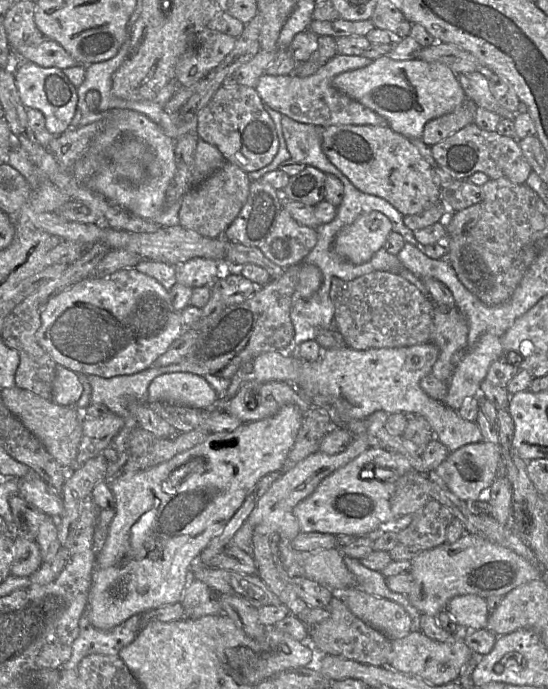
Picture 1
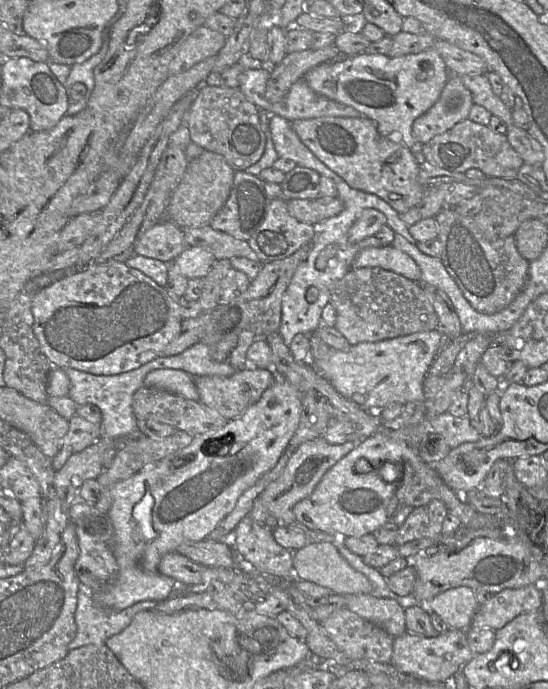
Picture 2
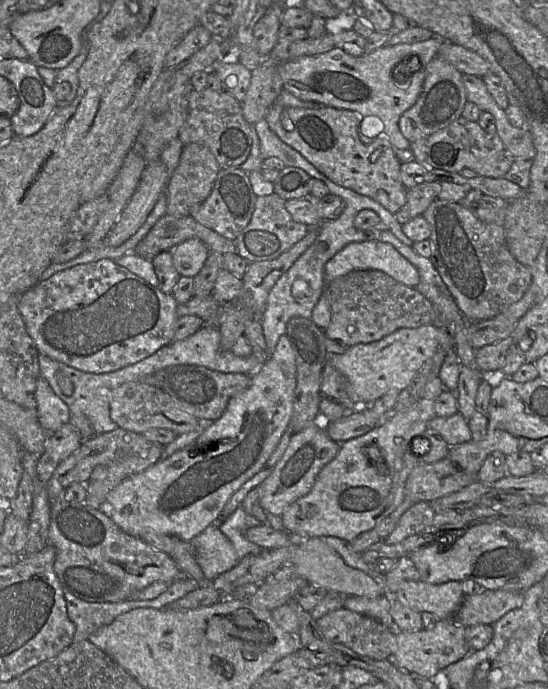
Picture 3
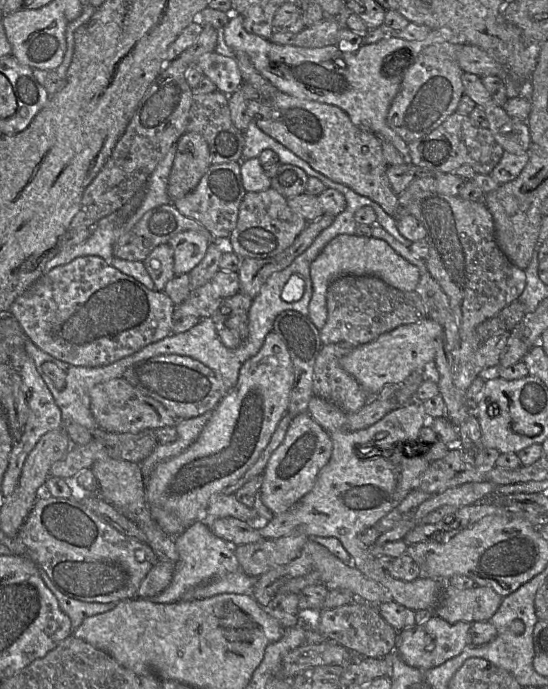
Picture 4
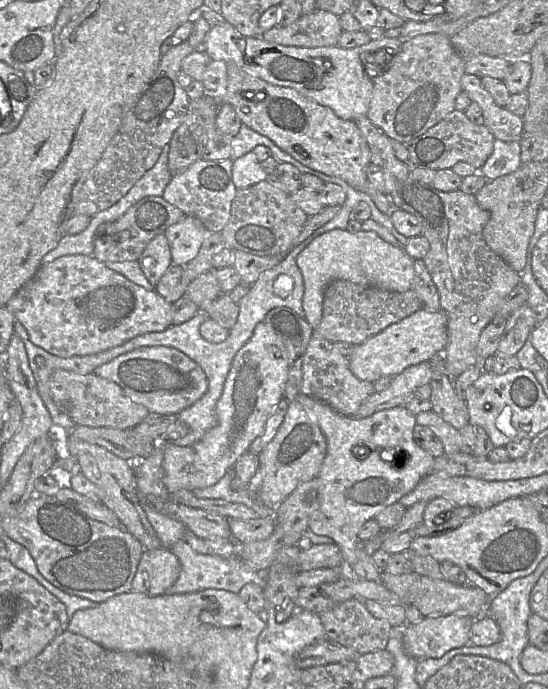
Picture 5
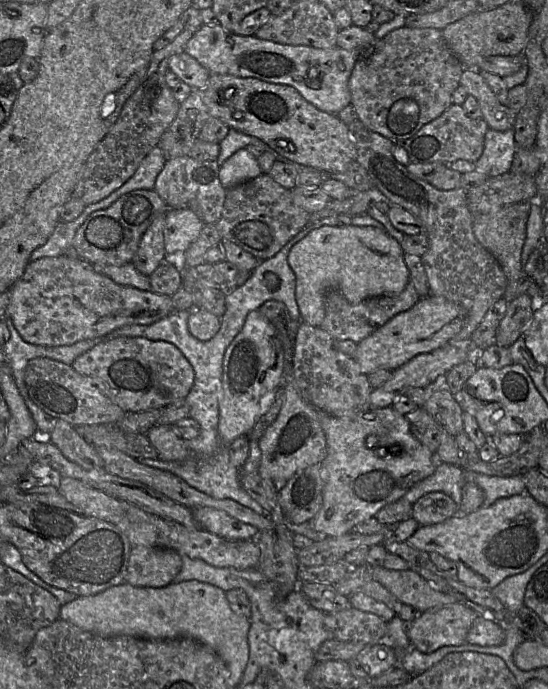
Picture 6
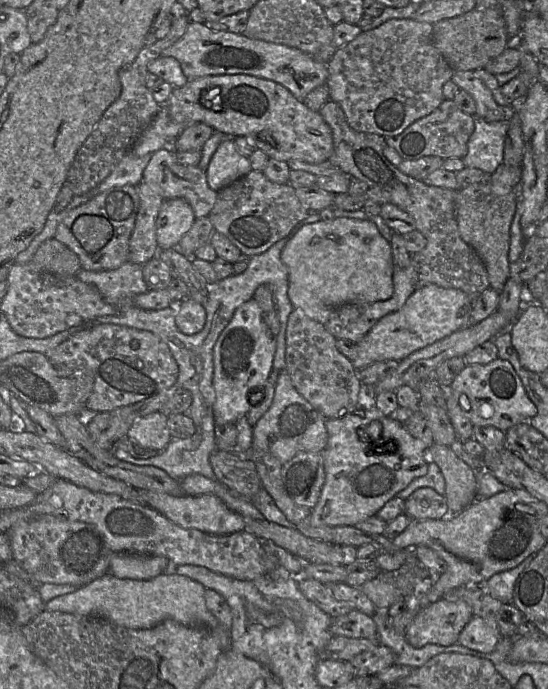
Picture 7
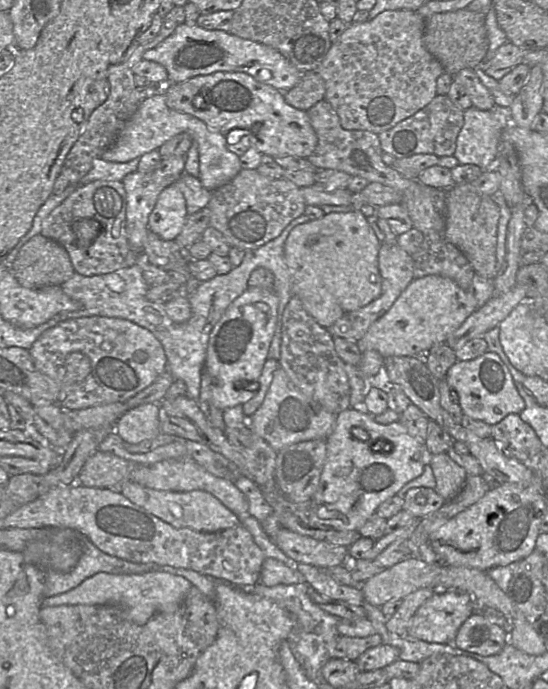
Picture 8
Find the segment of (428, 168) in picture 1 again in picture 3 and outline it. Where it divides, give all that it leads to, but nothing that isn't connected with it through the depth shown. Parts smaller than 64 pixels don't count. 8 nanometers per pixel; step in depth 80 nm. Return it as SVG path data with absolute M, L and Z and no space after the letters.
M276 101L268 108L263 119L284 143L303 155L328 179L340 186L372 198L389 212L395 214L406 203L408 193L408 189L401 181L402 162L383 132L372 137L364 135L362 129L363 118L360 114L345 109L328 106L318 108L287 107Z

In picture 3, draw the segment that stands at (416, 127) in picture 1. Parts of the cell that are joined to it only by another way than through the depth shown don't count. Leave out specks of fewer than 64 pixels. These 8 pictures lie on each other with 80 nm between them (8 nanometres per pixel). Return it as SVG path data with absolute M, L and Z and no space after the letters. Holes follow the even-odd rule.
M433 35L423 42L384 46L360 56L334 47L322 54L302 56L285 62L279 67L279 73L284 90L303 101L353 111L363 117L379 118L383 123L383 133L391 145L395 149L406 151L410 150L410 142L399 129L399 119L419 97L425 78L424 66L438 54L439 47L444 42L443 38ZM410 56L416 56L421 62L415 72L410 64L412 59L401 67Z

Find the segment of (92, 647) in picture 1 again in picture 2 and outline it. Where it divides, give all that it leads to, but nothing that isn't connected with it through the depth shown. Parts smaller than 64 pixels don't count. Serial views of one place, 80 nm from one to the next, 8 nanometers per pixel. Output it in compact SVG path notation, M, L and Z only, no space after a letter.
M82 588L75 611L77 634L69 644L69 651L89 644L105 645L110 637L123 631L137 613L153 610L158 604L158 601L147 600L123 610L112 610L100 606L92 594Z

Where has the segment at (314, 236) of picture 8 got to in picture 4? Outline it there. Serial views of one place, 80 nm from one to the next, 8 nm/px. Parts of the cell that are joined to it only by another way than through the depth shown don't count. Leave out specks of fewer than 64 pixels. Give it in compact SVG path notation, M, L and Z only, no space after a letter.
M341 234L332 239L310 265L313 293L309 303L308 318L320 330L327 321L326 294L332 280L343 275L373 275L386 284L402 291L414 291L419 279L419 269L400 256L384 240L372 236Z

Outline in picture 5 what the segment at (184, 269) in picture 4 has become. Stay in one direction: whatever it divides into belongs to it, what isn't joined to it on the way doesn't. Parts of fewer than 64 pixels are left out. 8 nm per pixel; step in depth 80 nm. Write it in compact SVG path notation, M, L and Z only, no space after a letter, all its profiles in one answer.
M184 216L171 225L165 235L171 251L172 264L184 267L193 260L209 232L195 217Z

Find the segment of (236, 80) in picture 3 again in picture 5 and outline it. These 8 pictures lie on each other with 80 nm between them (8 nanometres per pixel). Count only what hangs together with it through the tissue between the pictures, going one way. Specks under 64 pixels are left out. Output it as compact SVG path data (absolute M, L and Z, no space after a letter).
M202 50L193 51L182 61L182 72L201 82L207 92L220 92L227 86L228 65L214 60Z

